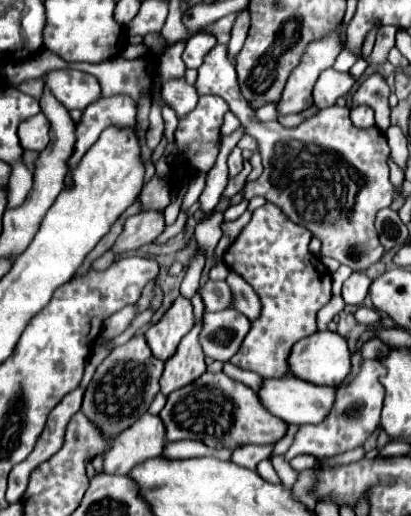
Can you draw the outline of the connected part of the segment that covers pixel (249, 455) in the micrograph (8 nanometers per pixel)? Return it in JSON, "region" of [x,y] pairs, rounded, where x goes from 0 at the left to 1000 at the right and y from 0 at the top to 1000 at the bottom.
{"region":[[[601,862],[601,866],[582,866],[567,874],[562,893],[577,901],[620,911],[635,890],[655,886],[667,870],[667,862]]]}

